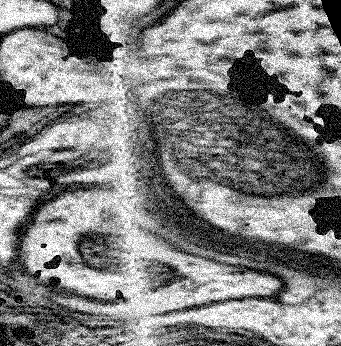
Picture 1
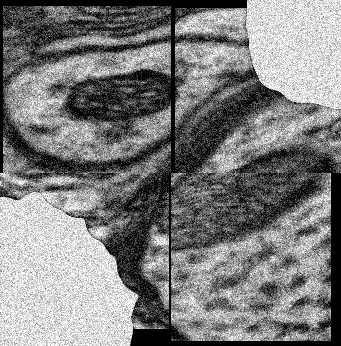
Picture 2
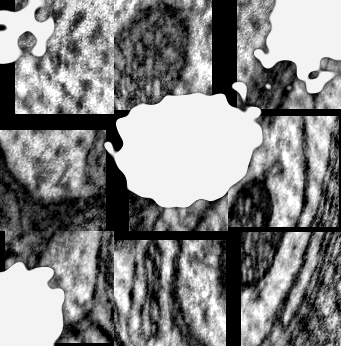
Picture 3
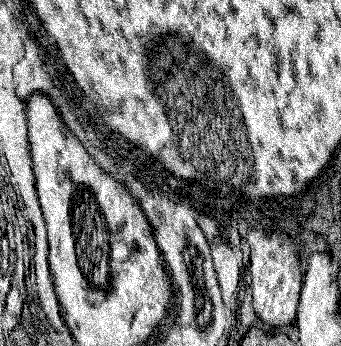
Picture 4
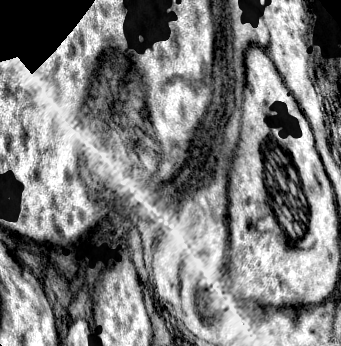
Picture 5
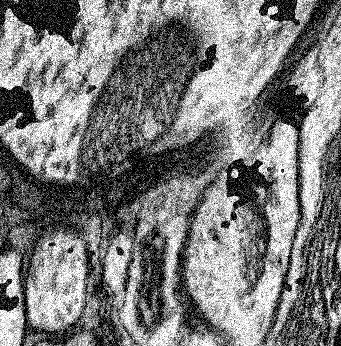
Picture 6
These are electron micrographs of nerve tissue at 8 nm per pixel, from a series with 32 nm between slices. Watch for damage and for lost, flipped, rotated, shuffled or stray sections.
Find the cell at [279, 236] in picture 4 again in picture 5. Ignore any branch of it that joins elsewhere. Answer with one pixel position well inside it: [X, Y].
[123, 329]

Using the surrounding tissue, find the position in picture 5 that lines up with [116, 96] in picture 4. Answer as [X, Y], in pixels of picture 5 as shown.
[185, 74]

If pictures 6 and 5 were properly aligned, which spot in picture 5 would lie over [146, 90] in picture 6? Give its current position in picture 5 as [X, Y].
[118, 128]

